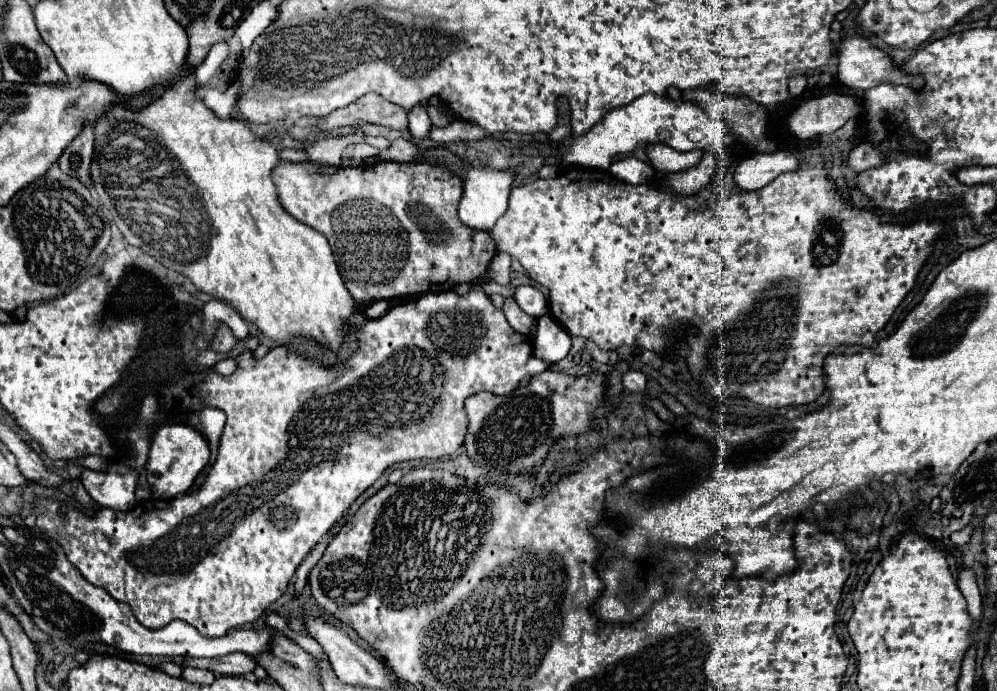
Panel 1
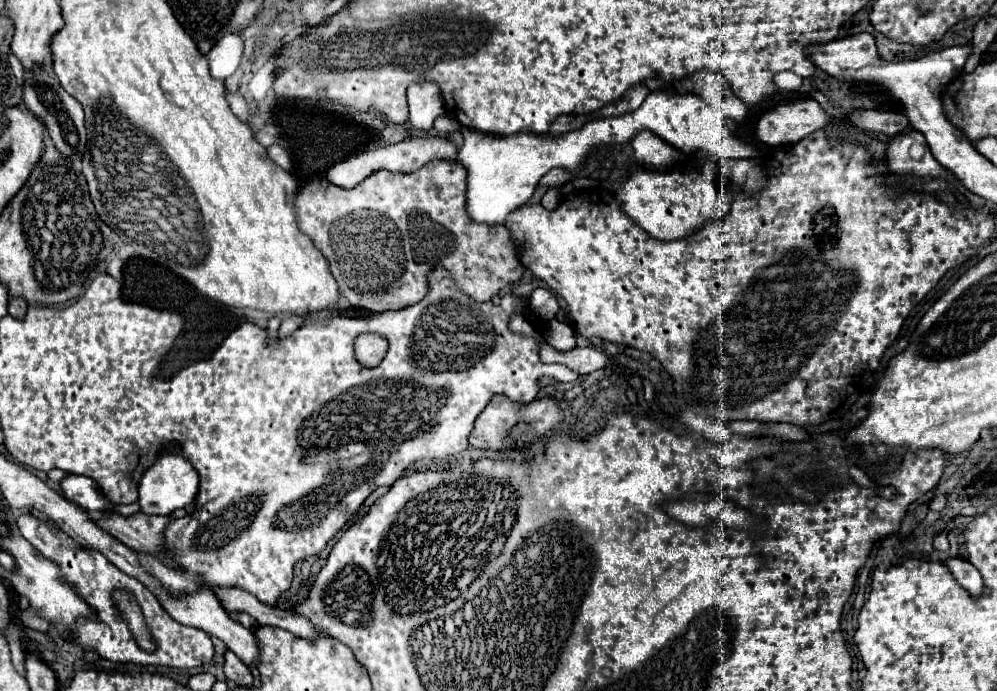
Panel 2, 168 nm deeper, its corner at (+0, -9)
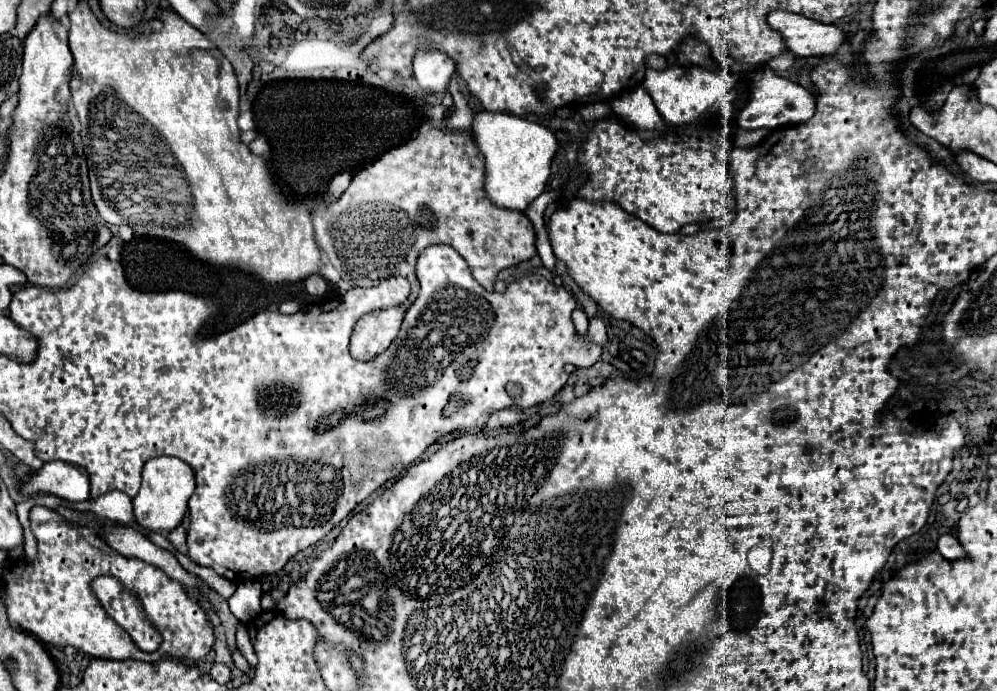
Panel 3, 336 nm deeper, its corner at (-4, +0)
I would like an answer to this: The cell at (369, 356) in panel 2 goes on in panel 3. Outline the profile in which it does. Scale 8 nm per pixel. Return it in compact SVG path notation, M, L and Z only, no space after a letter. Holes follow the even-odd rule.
M428 129L428 131L422 131L410 143L386 151L378 161L370 163L368 167L364 167L354 175L350 187L342 193L340 199L332 203L320 201L316 211L312 213L312 223L314 223L318 247L326 251L328 261L342 275L342 279L352 287L372 287L392 275L402 275L412 285L412 293L408 295L406 303L388 307L382 311L374 311L358 319L350 339L350 353L354 359L360 359L360 361L372 361L376 355L388 349L390 343L396 339L400 331L400 323L408 309L408 303L416 299L420 289L416 279L416 259L420 251L424 251L428 245L436 245L436 243L452 245L468 263L472 277L486 291L494 291L494 281L500 271L514 267L522 261L528 261L537 254L536 233L534 233L532 221L520 211L500 209L486 199L484 157L476 147L476 143L472 141L470 133L464 133L464 131Z

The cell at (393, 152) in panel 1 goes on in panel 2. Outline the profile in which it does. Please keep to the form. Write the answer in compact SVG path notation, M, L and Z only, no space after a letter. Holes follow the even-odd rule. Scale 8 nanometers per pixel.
M412 136L408 140L402 140L398 144L382 146L364 154L358 154L354 158L348 158L328 170L328 180L340 188L354 188L360 184L364 178L378 170L390 170L390 172L416 172L424 164L432 160L456 160L458 156L458 146L454 144L452 138L442 138L442 136Z

